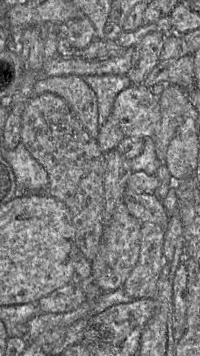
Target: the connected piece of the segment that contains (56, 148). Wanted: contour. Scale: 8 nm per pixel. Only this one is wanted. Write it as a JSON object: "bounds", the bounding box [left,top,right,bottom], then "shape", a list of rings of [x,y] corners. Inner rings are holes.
{"bounds":[21,93,106,261],"shape":[[[44,93],[31,97],[25,104],[21,116],[21,142],[29,153],[47,171],[49,185],[46,193],[62,201],[69,209],[75,228],[76,241],[81,254],[88,261],[96,257],[103,235],[104,211],[104,174],[106,168],[105,153],[103,153],[96,139],[93,139],[82,127],[68,104],[53,93]]]}

